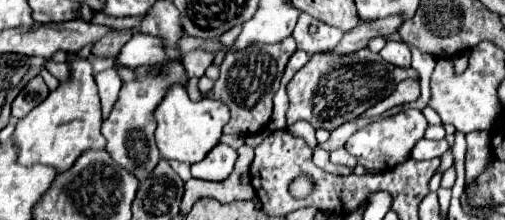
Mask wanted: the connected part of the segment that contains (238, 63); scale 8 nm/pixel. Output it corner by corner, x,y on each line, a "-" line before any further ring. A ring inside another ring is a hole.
287,36
277,44
249,44
243,52
229,52
221,64
221,76
215,86
205,94
207,98
221,100
231,110
231,120
225,126
225,134
257,134
261,128
269,124
273,112
273,96
279,88
279,80
283,70
297,50
295,40

